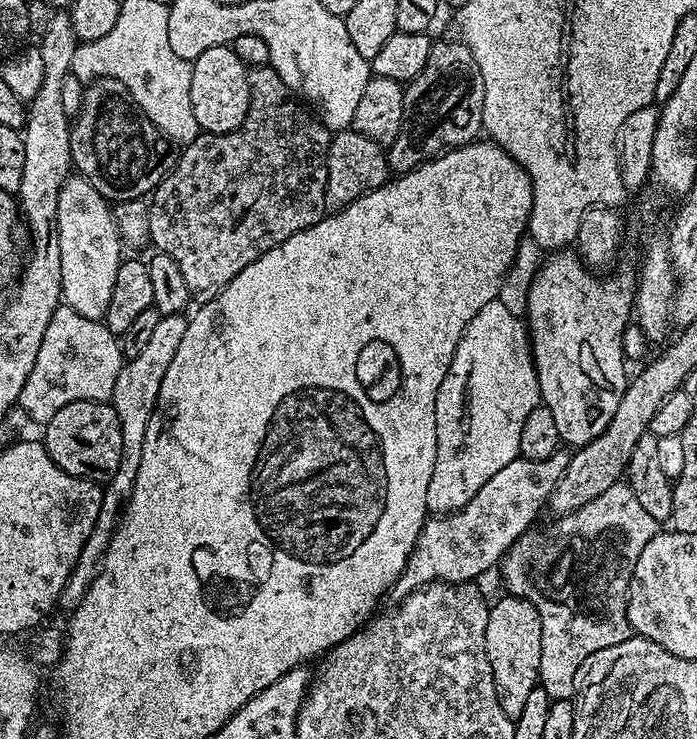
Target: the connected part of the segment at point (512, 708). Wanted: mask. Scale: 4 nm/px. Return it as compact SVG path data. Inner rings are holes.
M514 594L502 597L497 604L493 603L489 607L486 622L486 654L494 674L498 706L502 706L502 714L515 722L526 706L530 690L540 684L542 618L538 618L538 610Z

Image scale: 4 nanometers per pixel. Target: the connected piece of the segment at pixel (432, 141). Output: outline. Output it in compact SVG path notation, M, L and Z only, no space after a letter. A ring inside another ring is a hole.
M459 38L437 39L426 66L422 66L422 74L409 80L405 87L402 126L398 138L386 148L389 169L403 174L451 148L473 143L484 126L483 109L484 83L474 54Z

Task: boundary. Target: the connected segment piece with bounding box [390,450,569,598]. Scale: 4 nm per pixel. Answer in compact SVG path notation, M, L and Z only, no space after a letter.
M564 450L541 460L517 458L510 466L502 466L502 470L498 470L498 474L494 474L464 508L425 520L402 574L390 589L391 595L403 598L426 584L437 582L472 582L483 572L492 567L495 569L519 536L537 523L536 515L551 501L558 478L566 474L568 458L569 453Z

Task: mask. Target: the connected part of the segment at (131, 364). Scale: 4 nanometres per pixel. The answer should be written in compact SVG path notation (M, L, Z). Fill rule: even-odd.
M183 315L161 316L158 326L146 341L146 347L138 354L138 358L125 363L124 369L118 374L118 382L114 382L114 394L110 403L118 414L118 422L122 426L122 462L118 462L118 470L114 470L114 474L103 485L104 501L94 522L94 530L90 530L90 538L86 538L72 573L68 575L66 586L60 592L58 604L65 610L71 610L80 603L80 599L88 593L92 579L102 567L104 551L108 549L110 538L116 530L118 517L124 505L128 503L134 478L138 478L138 462L142 462L142 441L146 438L146 426L156 405L162 377L166 375L166 369L169 368L170 361L174 359L174 354L182 343L182 334L186 334L187 325L188 320Z

